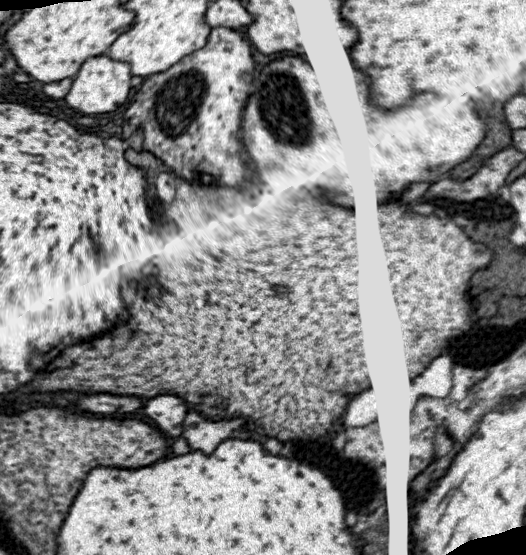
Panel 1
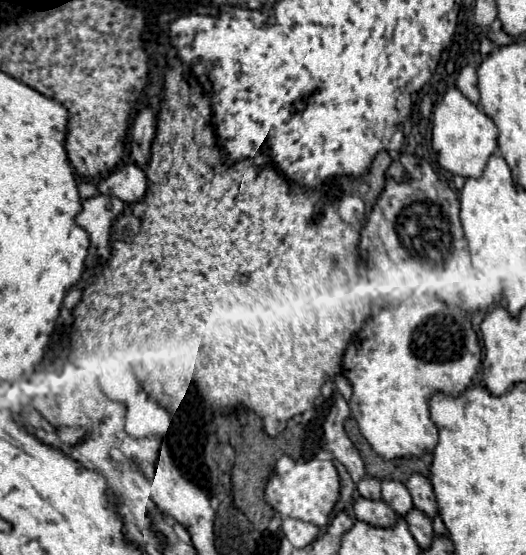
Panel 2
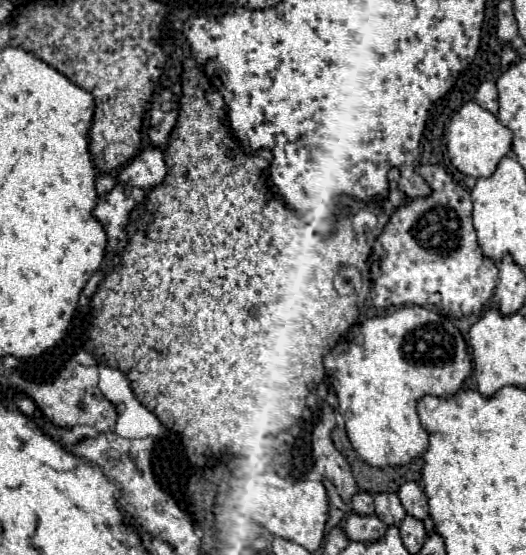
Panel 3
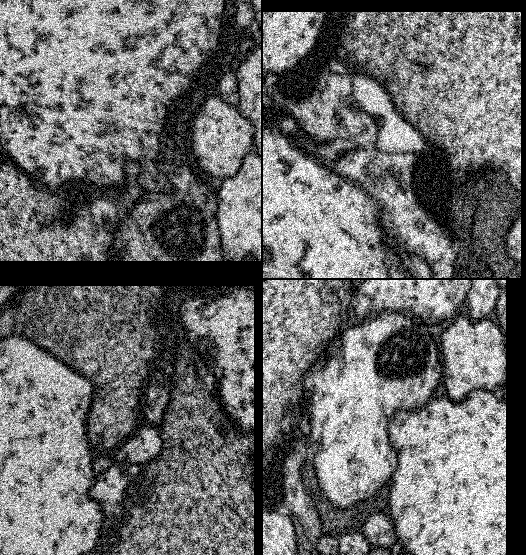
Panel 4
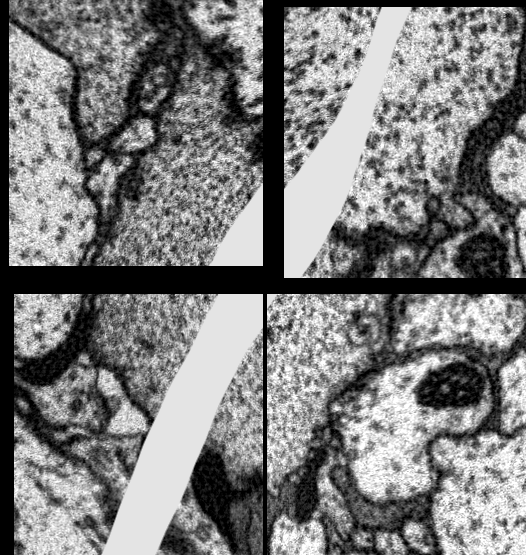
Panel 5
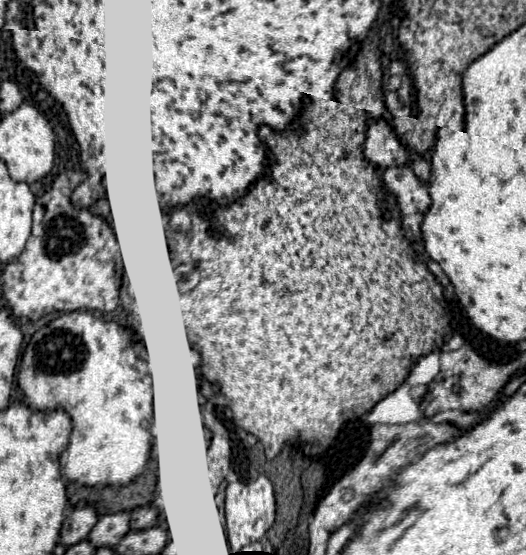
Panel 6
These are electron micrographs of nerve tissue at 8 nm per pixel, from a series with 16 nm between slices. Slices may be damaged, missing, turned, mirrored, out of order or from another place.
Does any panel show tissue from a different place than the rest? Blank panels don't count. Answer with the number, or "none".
none

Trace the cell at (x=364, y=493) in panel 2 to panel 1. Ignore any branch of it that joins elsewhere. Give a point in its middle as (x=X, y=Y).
(x=523, y=140)

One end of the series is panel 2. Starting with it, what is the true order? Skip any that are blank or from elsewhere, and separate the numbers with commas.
2, 1, 4, 3, 5, 6

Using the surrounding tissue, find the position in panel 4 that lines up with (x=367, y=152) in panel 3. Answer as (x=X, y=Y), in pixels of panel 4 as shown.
(x=98, y=142)

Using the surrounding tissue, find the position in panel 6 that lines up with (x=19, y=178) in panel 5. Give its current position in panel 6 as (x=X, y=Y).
(x=496, y=189)

